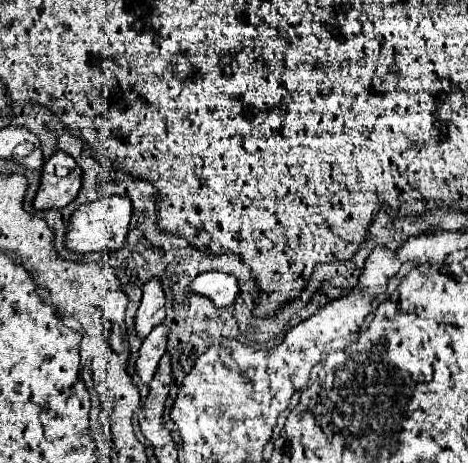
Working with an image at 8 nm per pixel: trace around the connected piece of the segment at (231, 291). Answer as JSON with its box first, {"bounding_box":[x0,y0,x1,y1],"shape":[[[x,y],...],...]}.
{"bounding_box":[189,271,239,307],"shape":[[[209,271],[201,273],[199,277],[193,279],[189,289],[197,295],[209,297],[217,307],[229,307],[239,295],[239,283],[233,275],[219,273],[219,271]]]}

